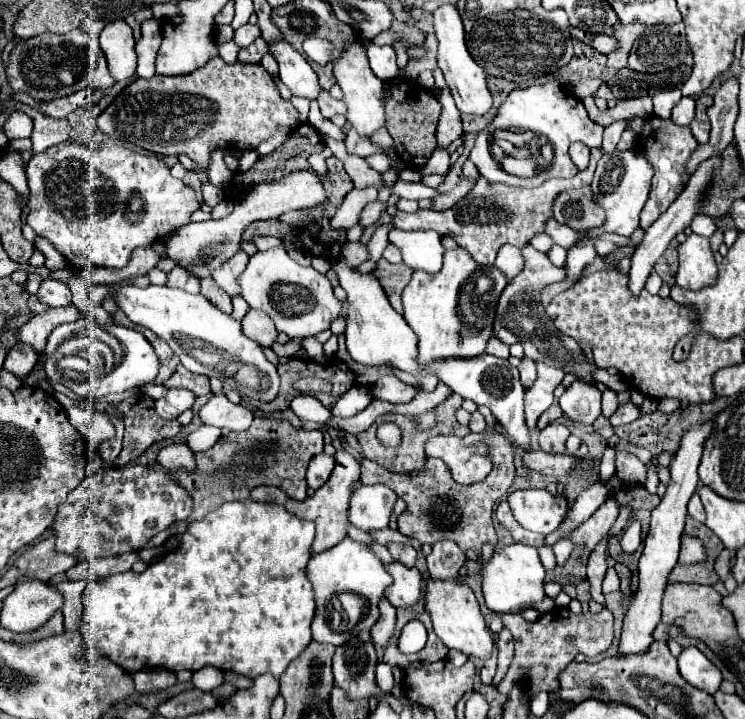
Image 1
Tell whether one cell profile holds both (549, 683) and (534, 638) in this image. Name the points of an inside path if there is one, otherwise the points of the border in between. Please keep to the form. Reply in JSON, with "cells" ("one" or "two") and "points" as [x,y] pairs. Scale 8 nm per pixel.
{"cells":"one","points":[[552,673]]}

